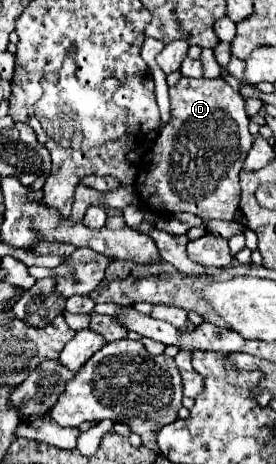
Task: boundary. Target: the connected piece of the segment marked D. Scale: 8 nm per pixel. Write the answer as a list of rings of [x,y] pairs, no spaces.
[[[182,78],[176,86],[170,88],[170,104],[172,104],[172,110],[170,110],[170,122],[160,130],[160,136],[156,138],[154,146],[150,148],[150,152],[142,158],[140,166],[138,166],[138,176],[136,176],[136,190],[138,190],[138,200],[140,200],[140,206],[142,210],[148,210],[148,212],[156,212],[156,214],[180,214],[180,212],[190,212],[190,214],[196,214],[196,216],[202,216],[204,218],[204,224],[208,220],[232,220],[234,218],[234,212],[238,210],[238,202],[240,202],[240,184],[238,184],[238,174],[242,170],[242,164],[244,164],[244,158],[248,154],[248,150],[252,148],[254,144],[254,136],[250,134],[248,130],[248,116],[244,112],[244,98],[232,90],[224,78],[214,78],[214,80],[206,80],[206,78]]]

